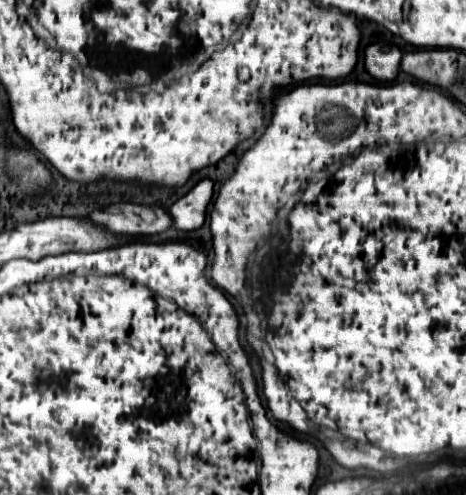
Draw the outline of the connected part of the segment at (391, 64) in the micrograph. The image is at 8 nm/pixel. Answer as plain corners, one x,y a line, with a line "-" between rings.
370,45
364,51
366,55
366,69
378,81
394,81
400,73
400,59
402,51
392,45
392,49
384,49
382,45

